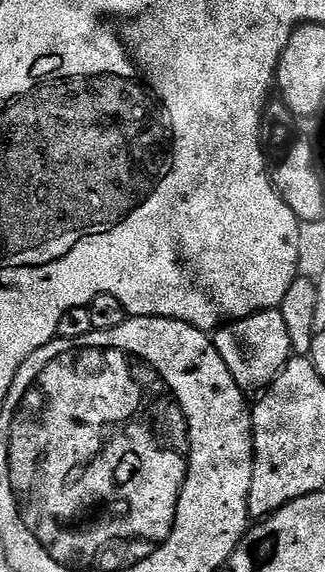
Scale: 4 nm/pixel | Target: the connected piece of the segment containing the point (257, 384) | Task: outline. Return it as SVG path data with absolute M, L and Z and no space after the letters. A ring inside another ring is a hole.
M280 309L264 310L224 323L212 335L212 340L219 356L223 356L223 364L227 364L227 372L231 372L235 384L239 384L242 394L246 396L257 396L264 392L293 354L291 336L287 336L287 323Z

